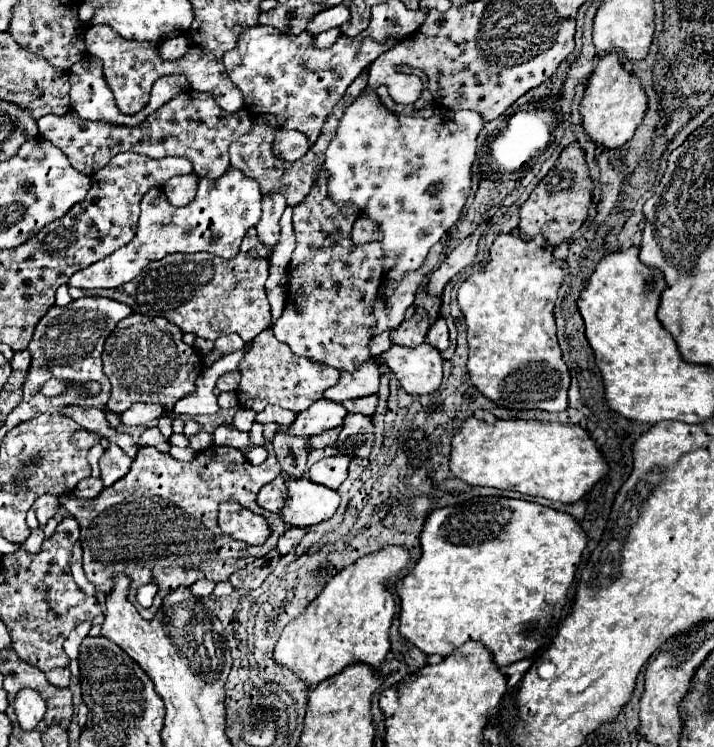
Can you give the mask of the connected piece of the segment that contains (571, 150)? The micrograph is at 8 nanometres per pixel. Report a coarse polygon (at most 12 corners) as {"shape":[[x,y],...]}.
{"shape":[[579,143],[521,205],[521,239],[555,247],[587,219],[593,181]]}

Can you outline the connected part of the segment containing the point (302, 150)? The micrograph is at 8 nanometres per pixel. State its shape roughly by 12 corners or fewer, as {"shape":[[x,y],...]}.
{"shape":[[277,131],[275,157],[293,163],[309,151],[299,131]]}

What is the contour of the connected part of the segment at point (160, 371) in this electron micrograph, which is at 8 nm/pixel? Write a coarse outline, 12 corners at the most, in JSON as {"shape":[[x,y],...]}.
{"shape":[[133,313],[103,349],[107,409],[173,407],[203,361],[181,329]]}

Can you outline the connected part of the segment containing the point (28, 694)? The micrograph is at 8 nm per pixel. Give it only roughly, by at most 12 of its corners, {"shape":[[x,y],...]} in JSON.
{"shape":[[21,689],[15,713],[21,729],[31,731],[45,715],[37,691]]}

